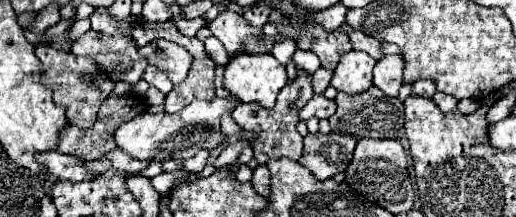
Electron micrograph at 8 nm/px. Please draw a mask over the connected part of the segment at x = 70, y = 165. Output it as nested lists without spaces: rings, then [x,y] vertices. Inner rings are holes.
[[[54,150],[44,152],[38,156],[38,162],[42,166],[46,166],[46,172],[50,176],[56,176],[60,180],[72,180],[72,182],[80,182],[80,180],[90,180],[96,178],[92,176],[92,172],[88,172],[82,166],[82,160],[76,156],[66,156],[66,154],[58,154]]]

